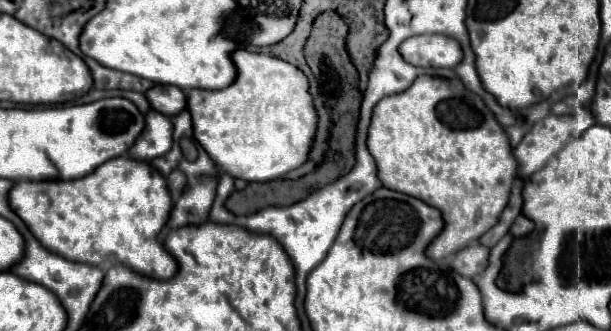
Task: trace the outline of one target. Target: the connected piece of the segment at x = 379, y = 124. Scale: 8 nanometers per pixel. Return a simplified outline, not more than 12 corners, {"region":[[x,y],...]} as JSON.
{"region":[[458,77],[374,107],[384,187],[442,211],[456,255],[508,205],[518,161]]}

